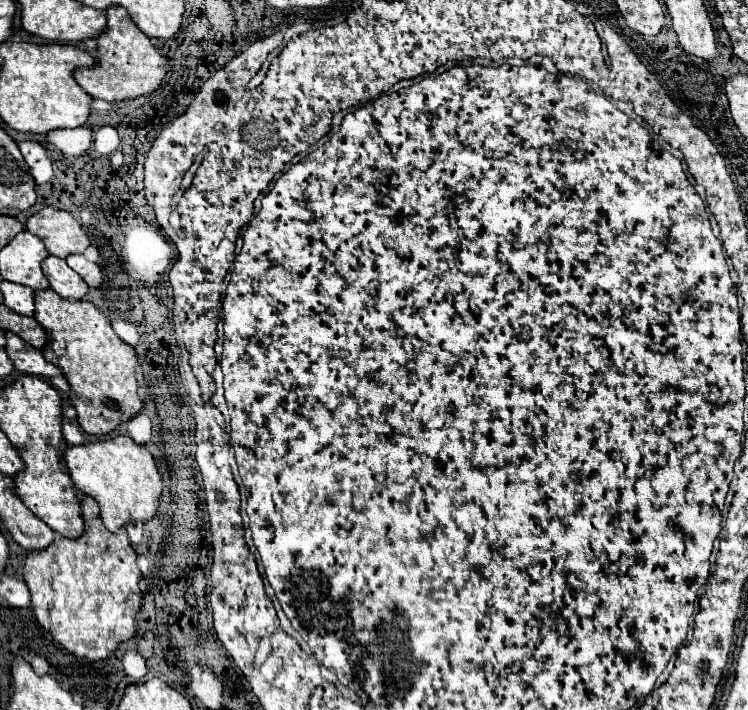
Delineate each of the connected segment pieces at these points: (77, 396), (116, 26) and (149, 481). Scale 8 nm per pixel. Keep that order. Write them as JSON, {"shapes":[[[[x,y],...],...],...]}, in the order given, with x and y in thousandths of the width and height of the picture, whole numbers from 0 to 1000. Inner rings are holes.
{"shapes":[[[[70,407],[48,413],[48,452],[64,472],[59,506],[86,523],[94,539],[94,562],[104,579],[104,596],[118,613],[147,613],[158,599],[190,579],[182,537],[182,494],[160,480],[147,452],[118,424],[91,424]]],[[[147,10],[142,21],[144,41],[131,52],[131,92],[123,97],[102,97],[99,111],[118,134],[123,134],[126,139],[139,139],[144,145],[171,142],[187,134],[206,131],[225,100],[225,83],[214,77],[203,58],[182,38],[166,10]]],[[[158,613],[152,618],[115,624],[107,630],[94,627],[86,646],[99,683],[134,711],[134,728],[150,751],[171,737],[195,737],[209,728],[219,683],[209,649],[195,630],[182,627],[174,615]]]]}

